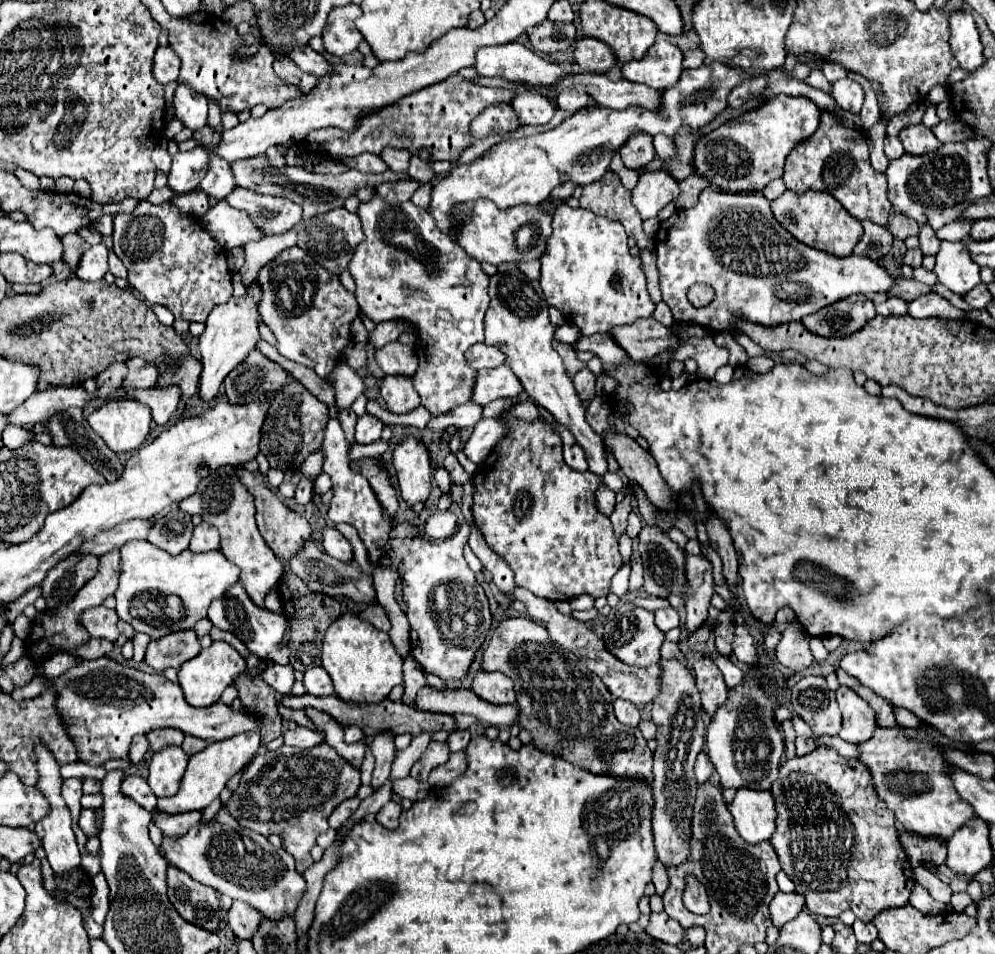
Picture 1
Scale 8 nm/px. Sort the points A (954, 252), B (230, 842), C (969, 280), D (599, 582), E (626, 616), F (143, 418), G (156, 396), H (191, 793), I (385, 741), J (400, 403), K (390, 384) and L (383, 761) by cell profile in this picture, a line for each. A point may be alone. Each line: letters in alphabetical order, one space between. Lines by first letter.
A C
B
D
E
F
G
H
I L
J K

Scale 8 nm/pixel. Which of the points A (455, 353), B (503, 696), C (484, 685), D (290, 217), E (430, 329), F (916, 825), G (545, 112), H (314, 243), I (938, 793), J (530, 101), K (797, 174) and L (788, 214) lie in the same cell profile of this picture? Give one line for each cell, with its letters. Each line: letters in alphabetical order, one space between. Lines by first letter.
A E
B C
D
F I
G J
H
K
L

